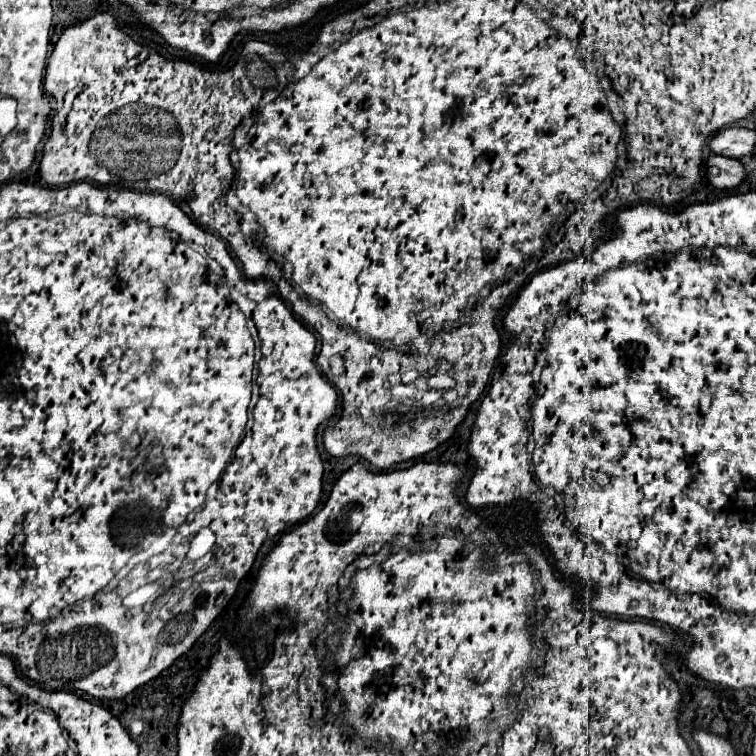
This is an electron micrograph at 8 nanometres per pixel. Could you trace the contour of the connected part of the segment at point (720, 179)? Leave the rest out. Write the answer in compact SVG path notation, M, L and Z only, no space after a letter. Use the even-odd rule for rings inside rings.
M711 156L707 160L707 180L715 188L737 188L745 178L747 170L741 160L729 156Z

